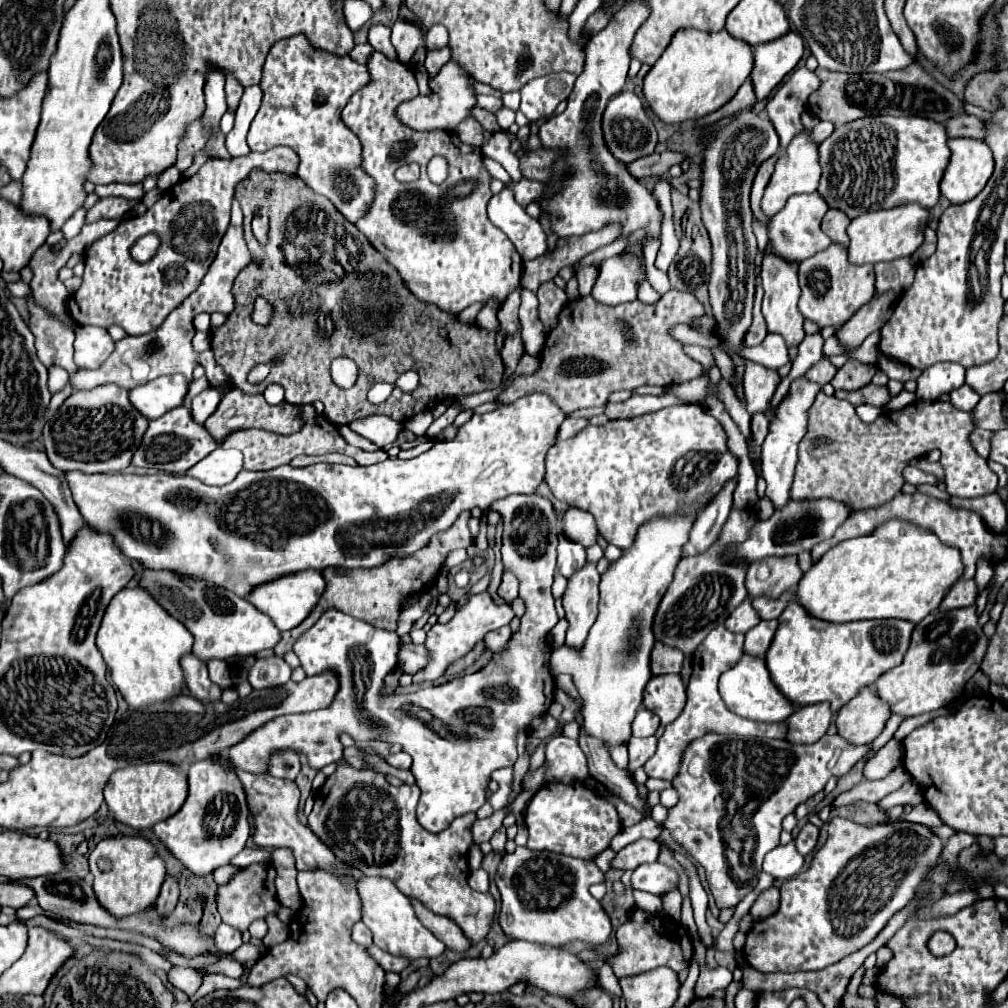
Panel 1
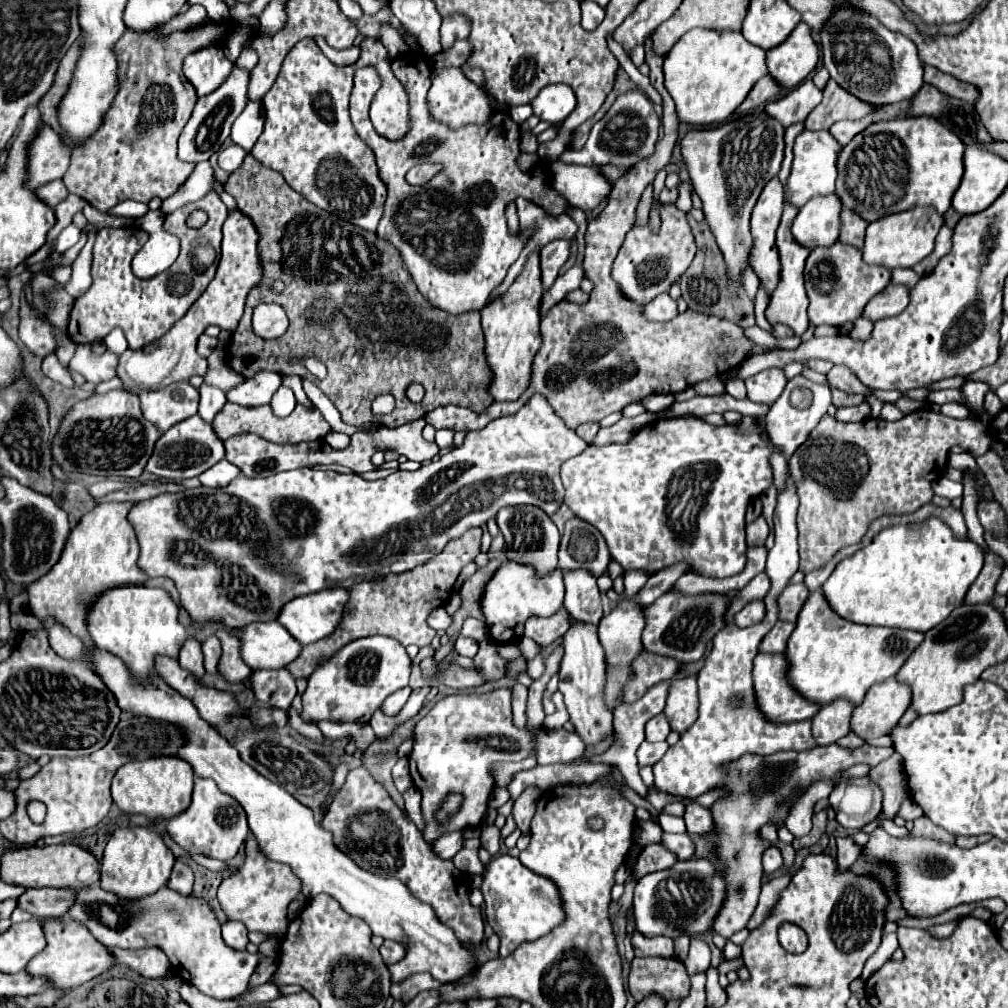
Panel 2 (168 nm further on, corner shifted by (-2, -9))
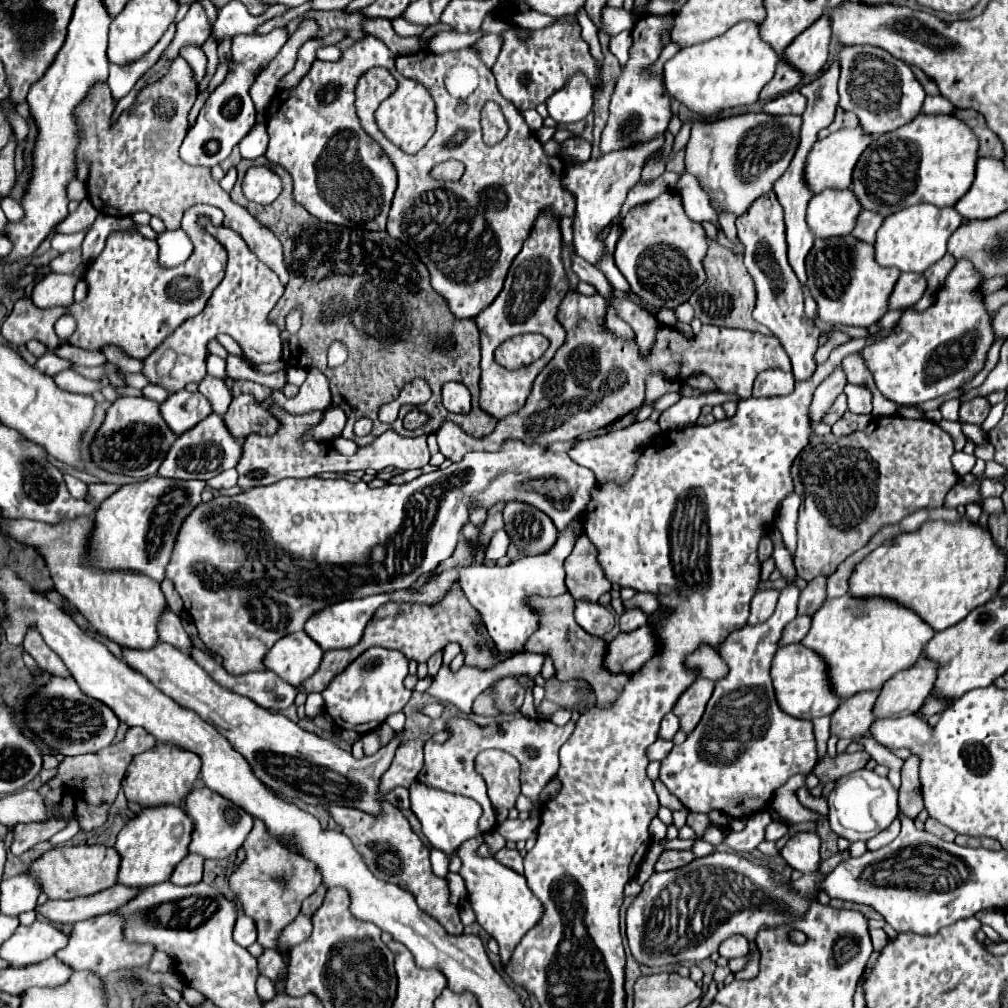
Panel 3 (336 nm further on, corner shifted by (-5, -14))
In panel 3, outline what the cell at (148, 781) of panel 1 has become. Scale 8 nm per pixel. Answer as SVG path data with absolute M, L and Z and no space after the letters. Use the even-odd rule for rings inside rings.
M156 742L152 750L146 750L132 758L126 776L122 780L126 798L138 802L142 806L158 806L158 804L180 804L182 796L186 796L194 780L200 774L200 760L194 752L186 752L180 748L170 748L170 744Z

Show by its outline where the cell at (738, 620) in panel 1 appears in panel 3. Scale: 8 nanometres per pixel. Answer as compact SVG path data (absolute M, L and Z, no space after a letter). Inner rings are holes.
M760 590L760 592L756 592L756 596L752 598L752 604L750 604L748 624L758 624L758 622L768 620L774 614L778 596L780 596L780 590Z

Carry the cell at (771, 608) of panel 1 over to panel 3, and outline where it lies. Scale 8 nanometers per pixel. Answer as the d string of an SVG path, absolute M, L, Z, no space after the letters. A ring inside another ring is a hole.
M818 576L800 592L798 614L814 614L826 600L826 576Z

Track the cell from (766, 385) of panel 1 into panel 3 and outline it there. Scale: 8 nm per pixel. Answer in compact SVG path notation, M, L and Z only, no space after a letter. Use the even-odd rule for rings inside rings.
M764 370L758 374L754 382L754 396L786 396L794 390L794 376L792 372L782 370Z

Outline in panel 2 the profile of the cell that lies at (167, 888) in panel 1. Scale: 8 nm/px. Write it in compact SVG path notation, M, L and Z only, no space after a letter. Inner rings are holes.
M175 863L167 887L171 891L177 891L179 895L189 895L193 887L193 871L183 863Z

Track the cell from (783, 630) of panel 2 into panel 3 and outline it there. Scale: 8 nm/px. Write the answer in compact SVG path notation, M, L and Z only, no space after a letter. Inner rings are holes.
M796 616L796 618L784 628L780 646L800 642L800 640L808 634L808 630L810 630L810 622L812 622L812 616Z

